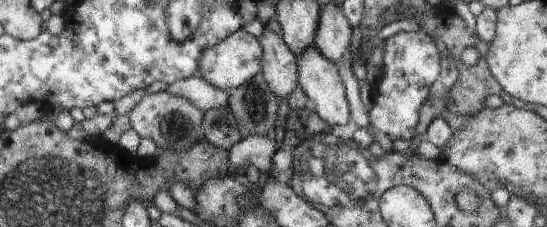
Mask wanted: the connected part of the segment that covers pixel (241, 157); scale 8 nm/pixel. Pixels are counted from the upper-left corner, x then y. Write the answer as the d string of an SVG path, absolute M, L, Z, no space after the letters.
M272 134L248 135L231 147L228 151L228 161L233 170L244 172L251 164L262 174L270 171L275 152Z

